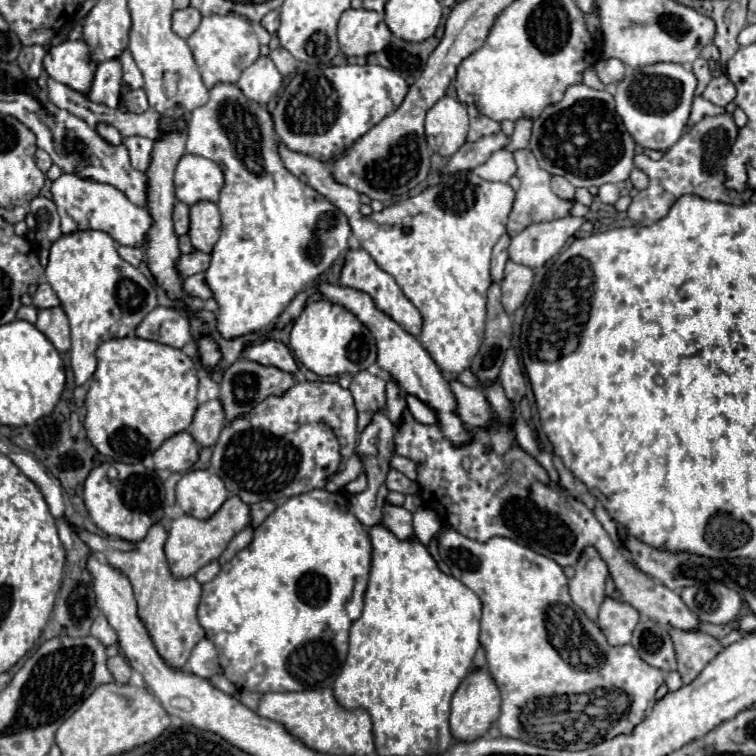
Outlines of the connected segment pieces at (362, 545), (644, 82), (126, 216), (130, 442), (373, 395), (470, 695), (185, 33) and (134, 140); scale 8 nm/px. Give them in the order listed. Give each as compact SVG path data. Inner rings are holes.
M314 489L312 493L302 493L300 497L290 497L274 513L266 517L266 521L254 531L252 543L236 553L228 563L222 565L220 573L206 585L202 585L202 601L198 607L198 621L206 631L206 637L216 645L218 659L224 675L232 681L238 689L270 693L270 691L306 691L306 689L324 689L332 687L348 653L348 629L352 623L346 619L346 603L354 591L356 577L368 577L372 567L372 543L366 529L356 521L356 517L344 507L348 505L348 497L344 493L330 493L326 489Z
M656 63L630 69L616 87L616 113L622 117L626 131L640 147L668 151L682 137L684 127L688 125L696 83L696 75L676 63Z
M62 173L52 183L50 191L52 191L52 199L58 207L60 227L62 227L64 235L76 233L80 229L96 229L96 231L108 233L120 245L146 247L148 233L152 229L152 215L148 213L148 209L138 207L132 201L128 201L128 197L124 197L124 193L120 193L116 187Z
M140 337L110 339L96 351L98 367L86 395L86 435L106 457L140 463L168 437L186 431L198 407L198 373L182 351Z
M360 371L354 375L350 383L350 393L354 397L356 409L358 409L358 431L362 433L364 425L372 421L372 413L376 409L386 409L386 397L384 397L384 381L382 377L376 377L368 371Z
M476 671L470 673L458 687L452 699L452 711L450 711L450 731L456 741L476 741L476 737L484 737L492 723L500 717L500 693L494 683L494 679L488 675L488 671Z
M194 7L174 11L174 15L172 15L172 31L176 35L180 35L182 39L188 39L198 29L200 21L202 21L202 15Z
M128 137L124 143L128 147L132 167L138 169L138 171L146 171L148 165L150 165L150 161L152 161L154 141L150 141L146 137Z

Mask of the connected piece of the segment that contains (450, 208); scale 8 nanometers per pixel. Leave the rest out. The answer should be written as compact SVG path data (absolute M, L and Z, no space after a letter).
M278 141L278 155L290 173L294 173L302 183L314 187L320 195L326 195L326 199L330 199L348 217L352 227L352 235L348 240L349 248L365 249L376 261L376 265L380 265L380 269L384 269L396 279L398 287L414 303L414 307L420 311L424 319L420 343L432 355L440 371L446 375L458 375L466 371L484 339L486 291L492 283L490 257L492 257L492 247L506 233L508 213L514 203L514 189L508 183L484 181L472 171L456 173L456 175L442 177L434 187L428 187L416 197L394 203L380 213L372 213L370 217L364 217L360 213L360 195L356 191L348 191L350 187L336 183L326 163L308 157L304 153L292 153L286 145L280 145L280 141Z

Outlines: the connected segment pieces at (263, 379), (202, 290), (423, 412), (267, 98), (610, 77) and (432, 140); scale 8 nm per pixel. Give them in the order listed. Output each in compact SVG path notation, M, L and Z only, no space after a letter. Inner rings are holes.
M238 359L232 367L226 369L222 381L220 381L220 401L224 405L226 421L232 423L236 417L244 417L244 413L250 413L252 405L258 405L270 395L282 397L290 387L294 385L294 377L290 373L284 373L276 367L264 367L256 361Z
M196 273L196 275L192 275L192 277L186 277L182 289L184 289L190 297L198 297L198 299L204 299L204 301L212 297L212 291L210 291L208 285L206 285L204 273Z
M406 395L406 403L408 403L408 409L410 409L412 417L414 417L416 421L420 421L422 425L432 425L432 423L436 423L436 413L434 413L430 407L426 407L420 399L416 399L416 397L412 397L412 395Z
M260 57L256 63L244 69L242 77L238 79L238 87L250 101L268 105L282 87L282 75L270 57Z
M604 59L596 63L596 73L604 85L614 85L624 77L626 65L616 59Z
M442 97L426 113L426 141L430 149L442 157L452 157L468 135L466 107L452 97Z

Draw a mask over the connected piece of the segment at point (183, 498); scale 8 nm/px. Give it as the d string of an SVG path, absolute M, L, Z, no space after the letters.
M188 471L176 485L176 501L186 515L210 519L228 499L224 481L212 471Z

